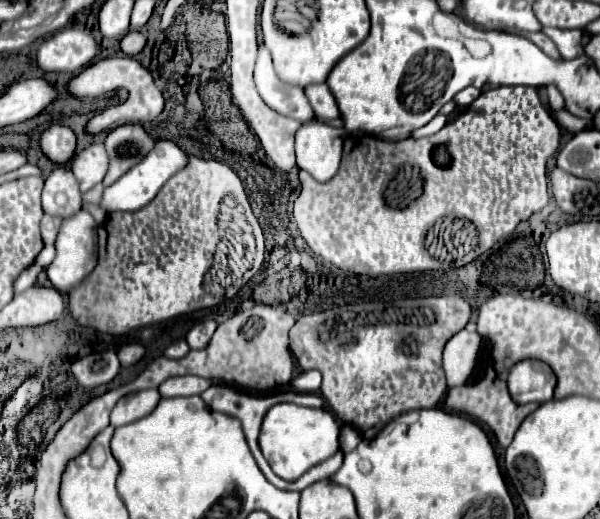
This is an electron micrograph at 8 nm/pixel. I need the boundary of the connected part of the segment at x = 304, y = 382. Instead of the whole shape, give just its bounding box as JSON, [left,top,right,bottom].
[292,370,320,392]

